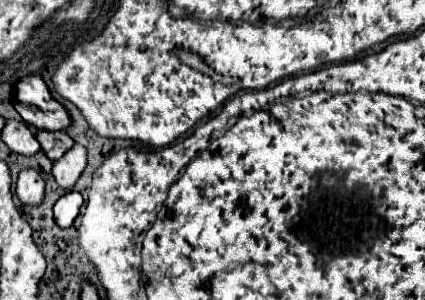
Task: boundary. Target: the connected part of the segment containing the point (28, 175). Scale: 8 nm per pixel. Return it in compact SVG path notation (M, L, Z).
M22 169L18 173L16 195L24 205L38 205L44 199L44 179L36 169Z

